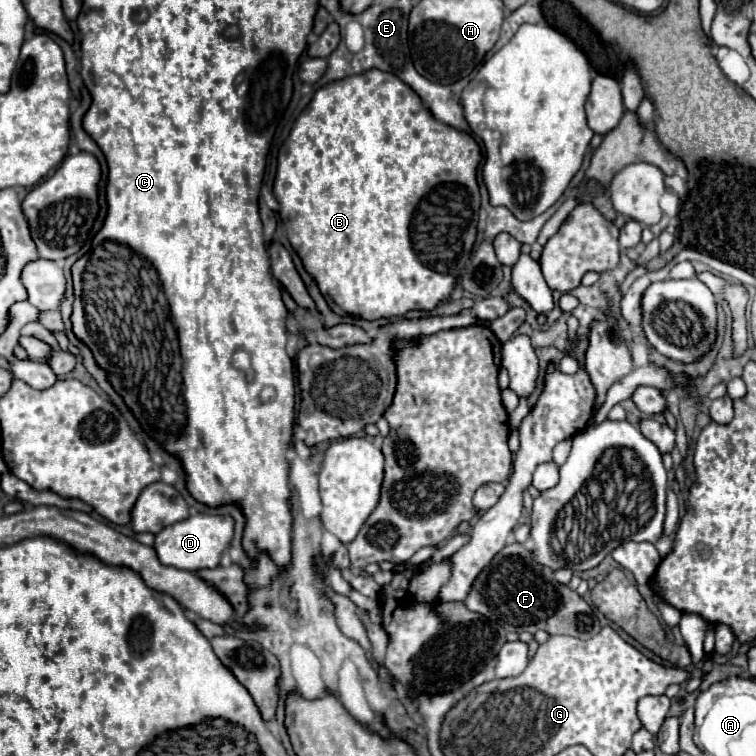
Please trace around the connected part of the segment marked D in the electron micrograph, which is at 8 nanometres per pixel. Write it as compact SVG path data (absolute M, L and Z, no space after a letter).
M198 513L194 517L188 517L184 521L164 527L156 535L154 549L158 551L158 557L162 559L162 563L170 567L178 567L184 571L214 569L220 565L220 557L228 549L232 537L234 537L234 519L230 515Z

